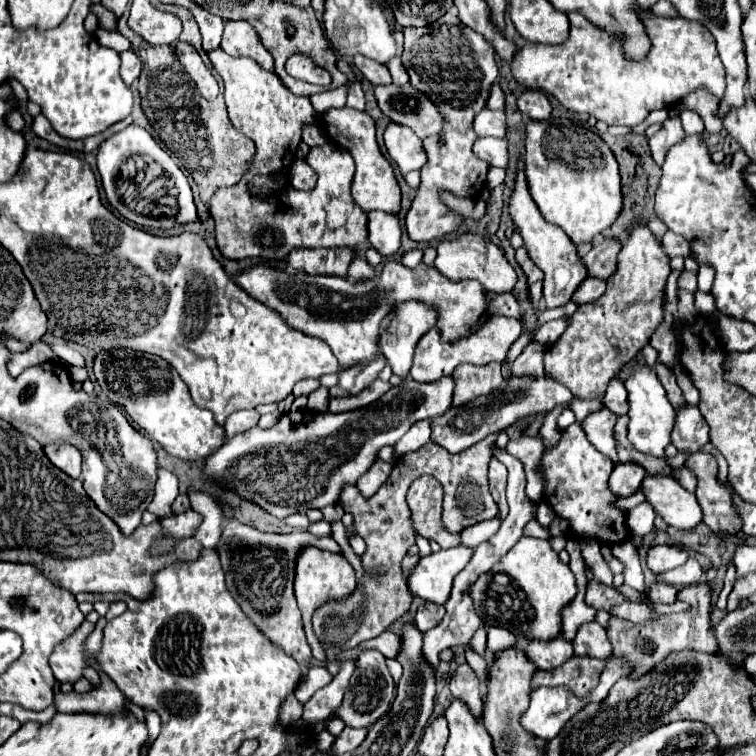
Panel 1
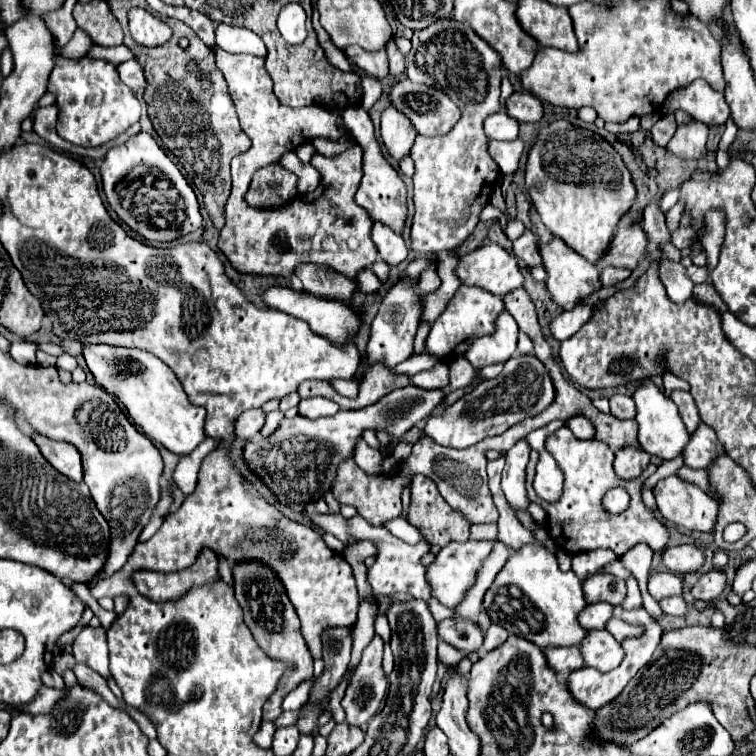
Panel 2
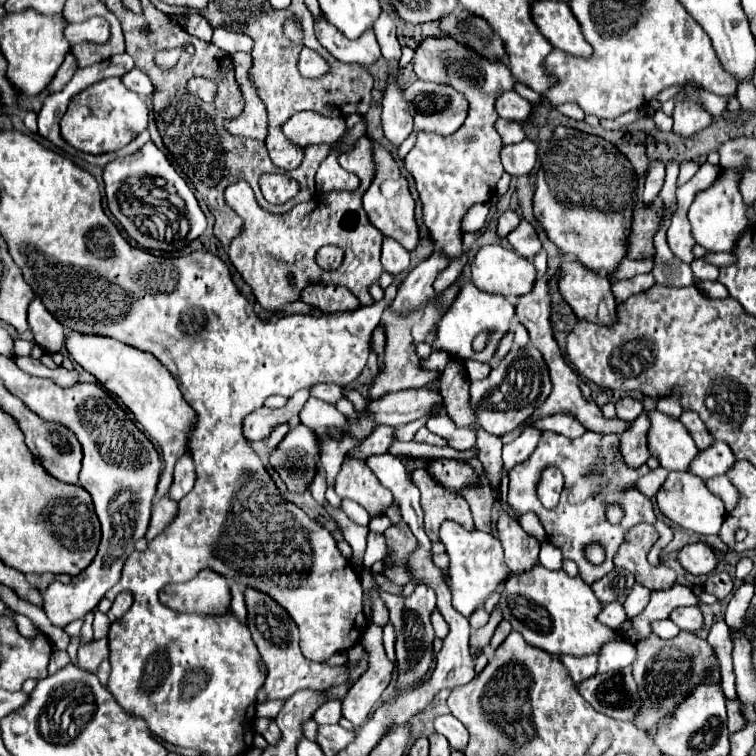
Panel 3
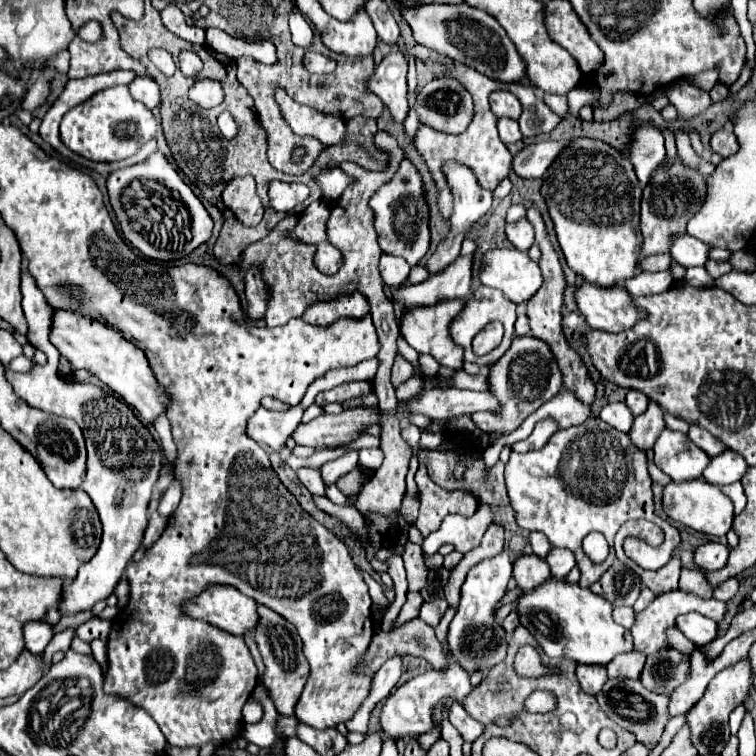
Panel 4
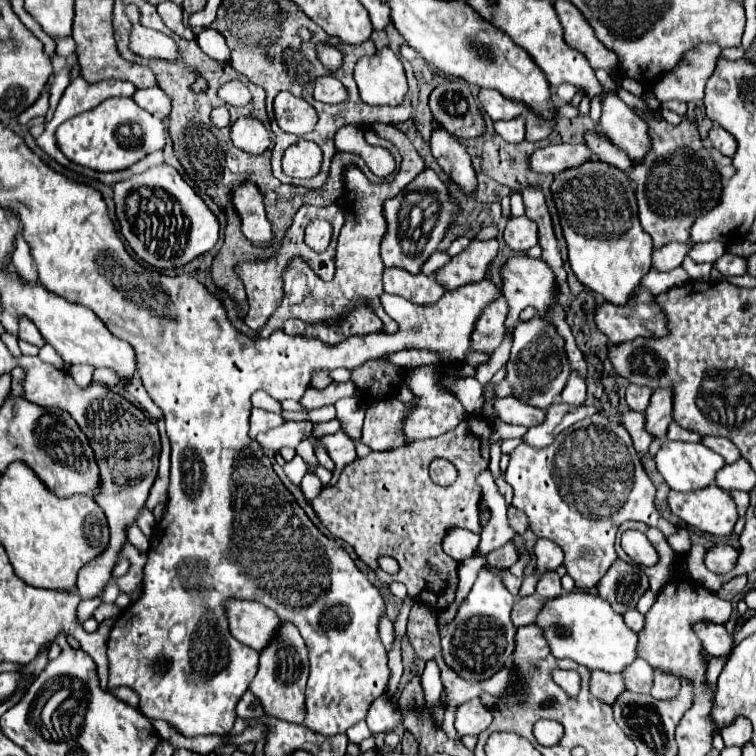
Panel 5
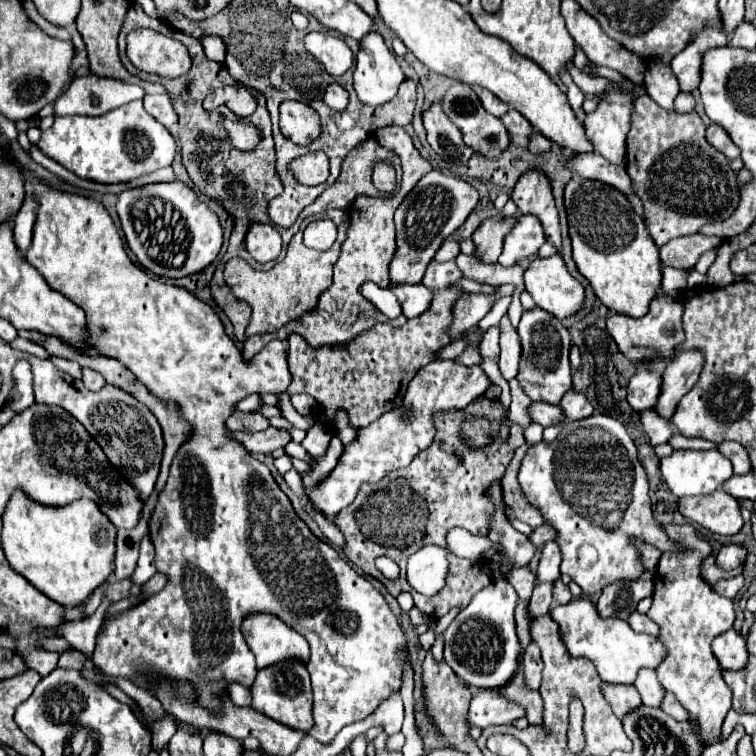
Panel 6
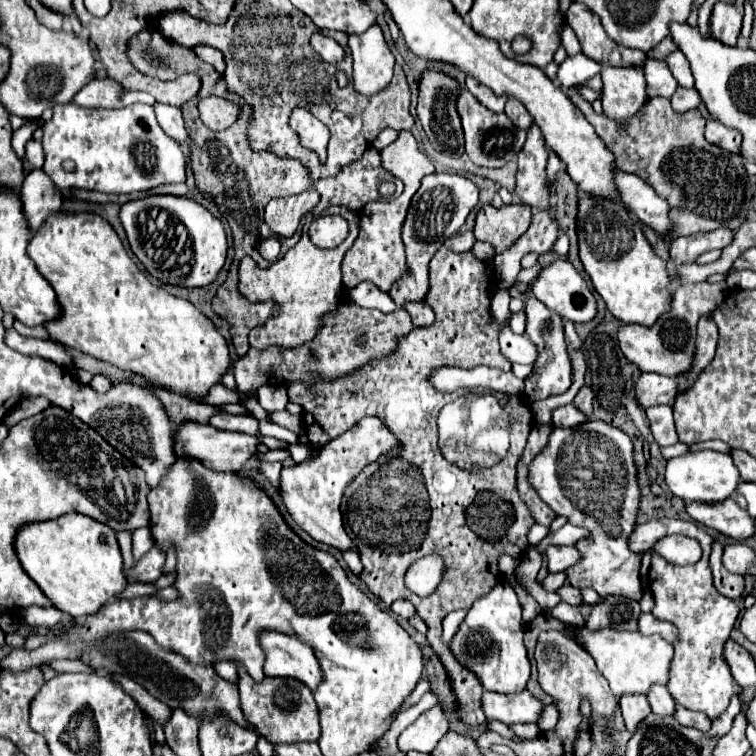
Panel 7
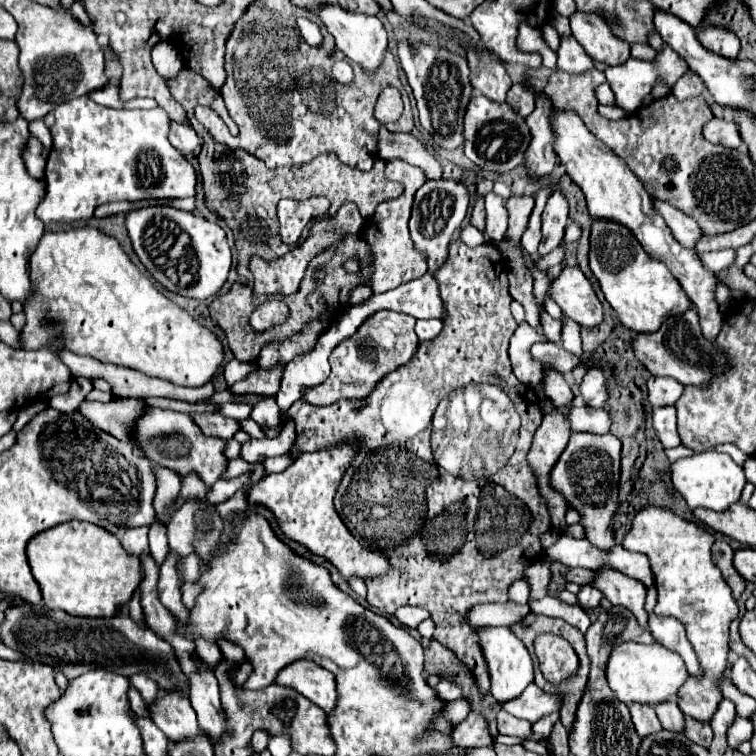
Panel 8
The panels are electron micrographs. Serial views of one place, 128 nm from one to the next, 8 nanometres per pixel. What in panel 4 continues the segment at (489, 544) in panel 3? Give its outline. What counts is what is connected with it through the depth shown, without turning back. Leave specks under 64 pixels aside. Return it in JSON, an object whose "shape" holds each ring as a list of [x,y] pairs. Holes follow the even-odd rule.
{"shape":[[[480,504],[480,508],[470,518],[448,516],[436,532],[424,538],[422,551],[427,555],[433,555],[443,544],[454,544],[458,552],[466,554],[468,550],[480,544],[480,538],[492,522],[494,514],[488,504]],[[502,552],[494,558],[486,558],[480,564],[472,566],[472,570],[468,572],[468,578],[462,586],[460,606],[458,606],[454,620],[450,622],[450,632],[448,632],[448,640],[446,640],[446,648],[448,648],[450,656],[468,674],[472,674],[476,670],[488,672],[490,668],[494,668],[496,664],[500,664],[506,658],[508,634],[500,624],[496,624],[494,614],[496,614],[496,608],[498,608],[502,596],[506,594],[510,576],[512,576],[512,560],[510,560],[508,552]]]}

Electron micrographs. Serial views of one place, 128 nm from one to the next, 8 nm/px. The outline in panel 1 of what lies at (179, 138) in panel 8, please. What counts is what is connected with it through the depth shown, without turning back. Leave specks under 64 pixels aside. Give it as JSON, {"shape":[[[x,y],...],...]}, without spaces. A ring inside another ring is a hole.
{"shape":[[[132,50],[122,52],[120,58],[122,58],[120,76],[126,82],[126,86],[136,94],[138,92],[138,76],[140,76],[140,70],[142,70],[142,62],[140,62],[140,58]]]}

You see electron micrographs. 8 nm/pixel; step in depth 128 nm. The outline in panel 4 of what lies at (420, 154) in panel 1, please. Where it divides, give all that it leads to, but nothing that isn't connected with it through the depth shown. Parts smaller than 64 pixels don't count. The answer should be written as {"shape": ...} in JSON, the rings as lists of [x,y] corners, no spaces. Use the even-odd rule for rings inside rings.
{"shape":[[[394,50],[382,58],[374,72],[366,78],[368,92],[376,94],[386,108],[392,112],[396,122],[404,122],[408,114],[408,92],[406,92],[406,58]]]}

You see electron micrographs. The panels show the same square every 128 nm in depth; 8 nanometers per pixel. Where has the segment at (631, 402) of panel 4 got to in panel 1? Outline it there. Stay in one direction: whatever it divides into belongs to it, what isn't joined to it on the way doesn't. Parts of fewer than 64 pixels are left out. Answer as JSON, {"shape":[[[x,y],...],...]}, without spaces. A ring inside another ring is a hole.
{"shape":[[[612,378],[612,382],[608,384],[608,390],[606,390],[602,402],[616,416],[628,414],[628,394],[626,394],[624,384],[618,378]]]}

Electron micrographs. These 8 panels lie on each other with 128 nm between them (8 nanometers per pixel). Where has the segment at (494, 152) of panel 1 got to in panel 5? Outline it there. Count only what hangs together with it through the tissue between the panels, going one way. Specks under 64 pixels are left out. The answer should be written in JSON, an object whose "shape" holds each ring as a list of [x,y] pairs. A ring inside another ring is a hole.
{"shape":[[[556,144],[536,150],[530,160],[530,168],[542,174],[560,174],[570,168],[578,168],[594,160],[592,152],[584,144]]]}

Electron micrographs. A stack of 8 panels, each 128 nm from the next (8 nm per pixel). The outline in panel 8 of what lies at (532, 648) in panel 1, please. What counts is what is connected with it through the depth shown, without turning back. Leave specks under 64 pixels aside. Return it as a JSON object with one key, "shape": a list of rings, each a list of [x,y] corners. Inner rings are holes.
{"shape":[[[630,704],[630,714],[632,714],[632,722],[636,726],[636,732],[640,736],[648,736],[648,734],[656,734],[662,730],[662,724],[654,712],[652,706],[642,706],[642,704]]]}

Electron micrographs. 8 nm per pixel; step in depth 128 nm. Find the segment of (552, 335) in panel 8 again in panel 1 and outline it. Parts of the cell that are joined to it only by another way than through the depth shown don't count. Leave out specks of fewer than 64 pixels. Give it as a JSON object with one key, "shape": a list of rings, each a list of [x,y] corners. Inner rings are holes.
{"shape":[[[510,376],[508,384],[492,390],[486,396],[476,396],[470,402],[462,404],[462,406],[452,406],[450,410],[446,410],[446,414],[430,420],[430,428],[432,428],[432,440],[436,444],[440,444],[442,448],[446,448],[448,452],[462,452],[466,448],[470,448],[472,444],[484,440],[490,434],[500,432],[502,428],[514,424],[516,420],[530,416],[530,414],[538,414],[538,412],[550,412],[554,406],[572,400],[570,390],[566,390],[566,386],[562,386],[558,380],[550,378],[550,376]]]}

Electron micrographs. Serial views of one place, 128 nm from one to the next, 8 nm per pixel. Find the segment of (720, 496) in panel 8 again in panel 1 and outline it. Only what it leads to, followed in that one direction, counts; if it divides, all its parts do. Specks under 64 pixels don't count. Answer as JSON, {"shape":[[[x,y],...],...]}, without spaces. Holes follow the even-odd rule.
{"shape":[[[640,366],[628,380],[626,380],[626,390],[628,390],[628,402],[630,402],[630,426],[628,426],[628,440],[636,446],[636,450],[646,452],[646,454],[654,454],[658,458],[664,458],[664,450],[666,446],[672,442],[670,434],[674,430],[676,424],[676,412],[666,396],[666,390],[660,386],[658,376],[654,374],[654,370]]]}

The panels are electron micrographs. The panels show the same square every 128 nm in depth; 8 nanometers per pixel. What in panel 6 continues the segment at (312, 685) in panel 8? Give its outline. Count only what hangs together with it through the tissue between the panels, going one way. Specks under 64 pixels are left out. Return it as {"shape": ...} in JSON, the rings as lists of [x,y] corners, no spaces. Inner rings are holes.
{"shape":[[[252,614],[242,622],[242,634],[256,656],[258,668],[268,668],[284,660],[308,664],[310,650],[304,636],[270,614]]]}

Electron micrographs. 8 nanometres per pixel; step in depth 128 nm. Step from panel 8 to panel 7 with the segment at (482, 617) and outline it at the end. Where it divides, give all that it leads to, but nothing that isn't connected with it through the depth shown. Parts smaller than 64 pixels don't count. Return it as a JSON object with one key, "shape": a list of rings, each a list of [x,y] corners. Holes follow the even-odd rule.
{"shape":[[[458,610],[458,612],[450,612],[444,618],[444,624],[442,626],[444,626],[444,638],[446,638],[446,642],[450,642],[454,638],[454,634],[458,632],[460,622],[464,622],[466,614],[468,614],[468,610]]]}

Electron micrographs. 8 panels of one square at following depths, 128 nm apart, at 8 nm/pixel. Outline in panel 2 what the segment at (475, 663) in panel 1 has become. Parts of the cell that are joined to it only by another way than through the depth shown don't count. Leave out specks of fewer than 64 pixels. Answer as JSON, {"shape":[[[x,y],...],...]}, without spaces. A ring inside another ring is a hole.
{"shape":[[[446,618],[438,622],[438,636],[458,650],[474,652],[482,646],[484,630],[474,620]]]}

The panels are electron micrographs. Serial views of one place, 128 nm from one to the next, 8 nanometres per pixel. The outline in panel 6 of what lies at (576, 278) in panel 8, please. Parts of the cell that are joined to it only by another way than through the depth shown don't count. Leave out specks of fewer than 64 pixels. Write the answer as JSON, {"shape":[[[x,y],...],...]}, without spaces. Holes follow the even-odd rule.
{"shape":[[[560,254],[550,256],[550,258],[536,258],[530,264],[530,268],[526,270],[526,274],[524,274],[524,284],[526,284],[526,290],[532,294],[534,302],[542,310],[554,314],[560,320],[580,312],[580,308],[584,306],[584,300],[586,300],[584,286],[576,278],[570,276],[570,272],[568,272],[568,268],[566,268],[566,264],[564,264]]]}

